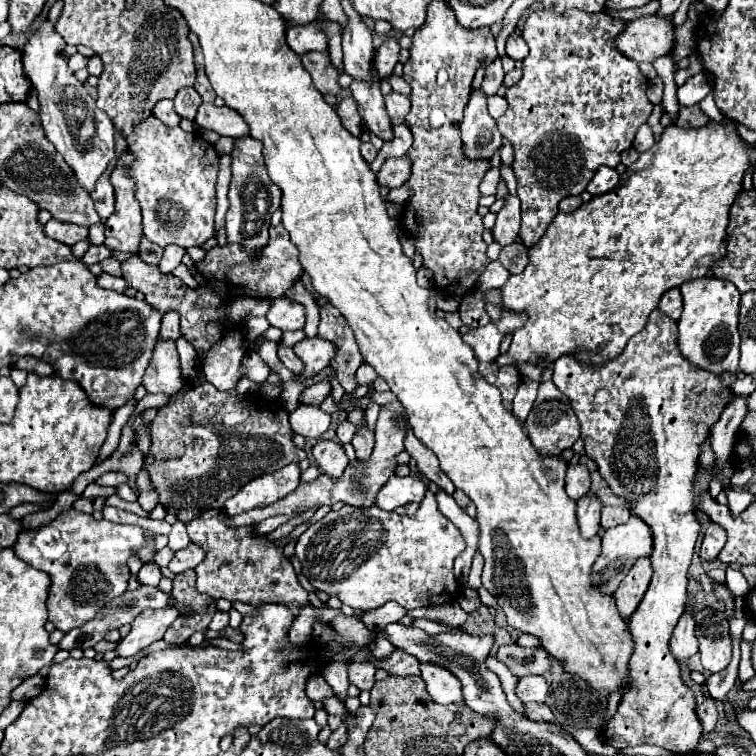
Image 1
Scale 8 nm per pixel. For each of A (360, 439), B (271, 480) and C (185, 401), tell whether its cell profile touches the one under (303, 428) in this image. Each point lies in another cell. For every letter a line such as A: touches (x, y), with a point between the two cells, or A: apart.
A: apart
B: apart
C: touches (290, 423)

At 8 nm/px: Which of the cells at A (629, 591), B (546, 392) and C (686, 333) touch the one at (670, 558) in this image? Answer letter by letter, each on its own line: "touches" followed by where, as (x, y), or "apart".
A: touches (647, 588)
B: touches (571, 405)
C: touches (687, 359)

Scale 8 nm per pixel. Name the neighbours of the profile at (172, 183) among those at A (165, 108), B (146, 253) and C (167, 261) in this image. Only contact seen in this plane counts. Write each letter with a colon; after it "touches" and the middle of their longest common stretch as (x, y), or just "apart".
A: touches (162, 122)
B: touches (153, 242)
C: touches (176, 244)

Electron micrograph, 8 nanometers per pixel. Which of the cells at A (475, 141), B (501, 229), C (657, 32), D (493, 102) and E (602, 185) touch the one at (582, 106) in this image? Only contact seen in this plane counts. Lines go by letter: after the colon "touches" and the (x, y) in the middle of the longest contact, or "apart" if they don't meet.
A: touches (498, 128)
B: touches (520, 214)
C: touches (619, 49)
D: touches (505, 109)
E: touches (595, 173)

